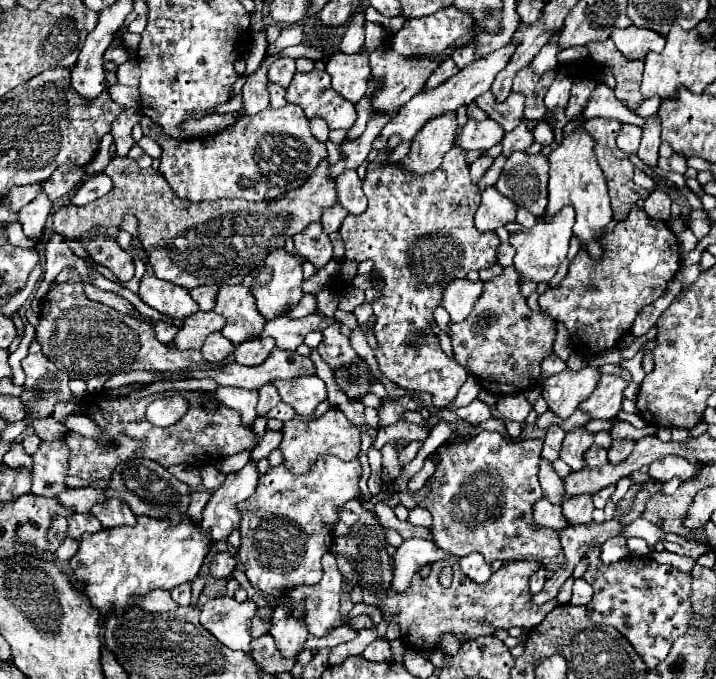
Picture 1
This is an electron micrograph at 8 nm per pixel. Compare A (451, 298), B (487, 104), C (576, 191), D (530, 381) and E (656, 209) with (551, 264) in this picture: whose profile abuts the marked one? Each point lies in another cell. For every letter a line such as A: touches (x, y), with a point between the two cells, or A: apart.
A: apart
B: apart
C: touches (562, 208)
D: touches (517, 271)
E: apart

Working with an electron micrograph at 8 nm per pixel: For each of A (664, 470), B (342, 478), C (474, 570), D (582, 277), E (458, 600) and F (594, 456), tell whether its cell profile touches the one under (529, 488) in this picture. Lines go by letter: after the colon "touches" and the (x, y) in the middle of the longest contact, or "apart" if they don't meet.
A: apart
B: apart
C: touches (477, 552)
D: apart
E: touches (523, 559)
F: apart

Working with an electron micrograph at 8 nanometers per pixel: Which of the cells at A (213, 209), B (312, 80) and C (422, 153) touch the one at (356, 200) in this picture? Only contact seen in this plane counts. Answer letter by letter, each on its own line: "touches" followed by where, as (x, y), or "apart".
A: touches (335, 189)
B: apart
C: apart

